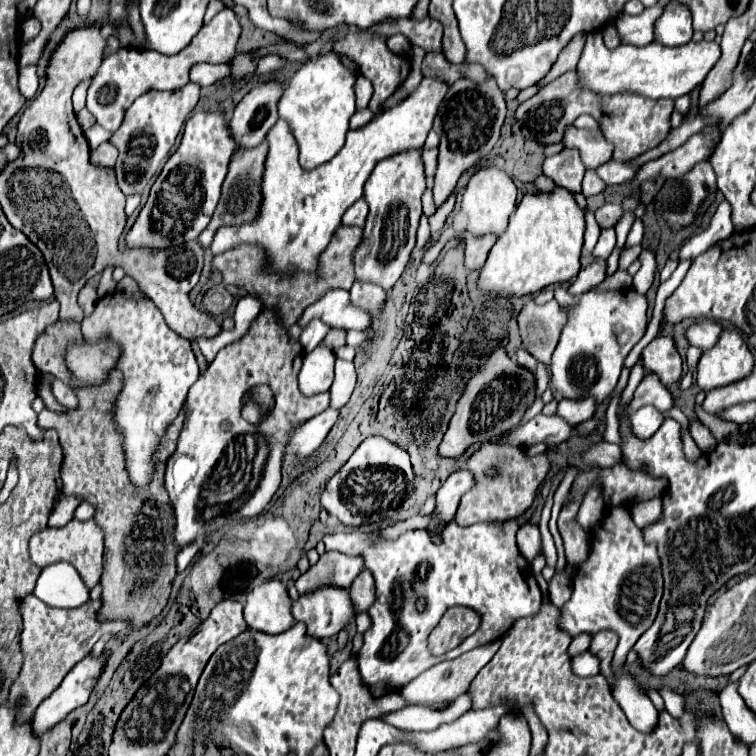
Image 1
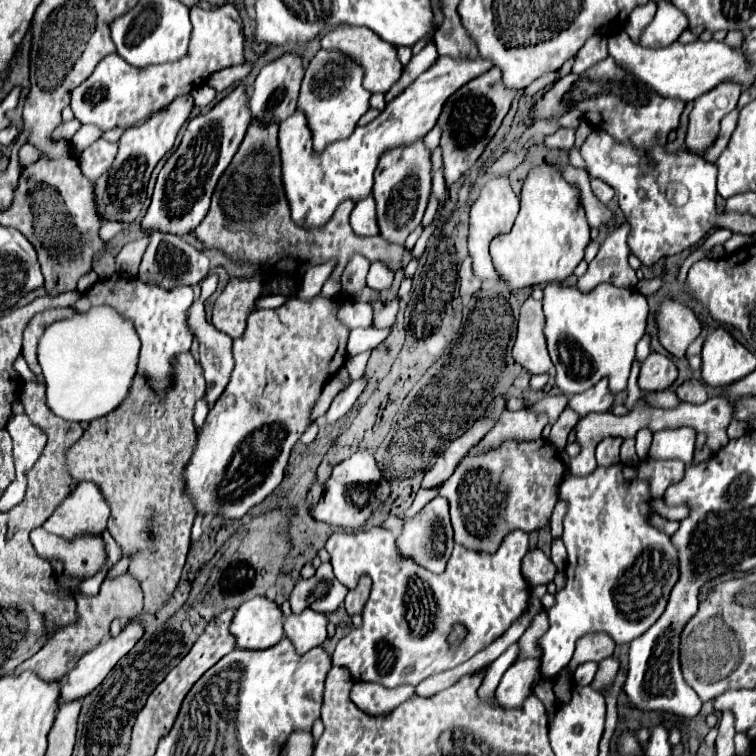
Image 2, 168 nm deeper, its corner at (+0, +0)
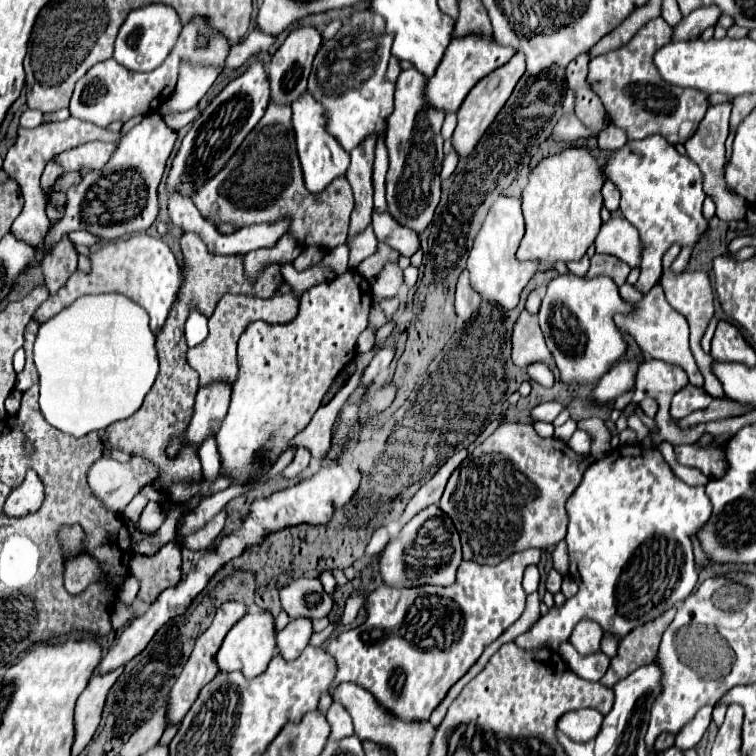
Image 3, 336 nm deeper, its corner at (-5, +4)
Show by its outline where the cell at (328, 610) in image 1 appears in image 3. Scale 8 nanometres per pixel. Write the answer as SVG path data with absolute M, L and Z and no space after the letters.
M309 618L291 620L281 632L277 632L277 652L285 660L295 660L313 636L313 624Z

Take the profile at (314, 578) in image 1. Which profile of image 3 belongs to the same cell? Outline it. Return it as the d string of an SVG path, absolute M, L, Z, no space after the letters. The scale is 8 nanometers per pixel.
M299 578L287 584L281 592L281 604L283 610L291 618L323 618L331 612L333 608L333 596L327 594L317 578Z

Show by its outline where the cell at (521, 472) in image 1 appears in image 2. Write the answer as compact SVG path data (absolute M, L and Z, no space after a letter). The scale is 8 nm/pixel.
M538 438L530 442L522 440L504 440L500 446L484 450L480 454L468 454L438 490L450 504L450 520L454 528L456 544L464 548L472 548L474 552L496 552L500 548L500 540L504 540L514 530L524 530L526 534L534 530L542 530L550 524L552 510L558 500L558 484L566 472L566 466L560 458L560 452L550 446L548 440Z

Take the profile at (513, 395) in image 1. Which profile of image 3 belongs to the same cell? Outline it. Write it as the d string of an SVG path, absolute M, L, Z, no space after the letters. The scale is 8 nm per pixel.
M467 448L457 450L457 452L439 468L439 472L437 472L429 482L425 482L425 484L417 490L417 494L409 500L409 504L407 504L407 508L405 508L405 512L403 512L403 516L399 518L401 524L405 524L407 520L411 520L419 510L427 508L429 504L439 504L439 498L441 498L441 494L443 494L443 488L445 488L449 476L451 476L453 470L467 458L467 454L469 454Z

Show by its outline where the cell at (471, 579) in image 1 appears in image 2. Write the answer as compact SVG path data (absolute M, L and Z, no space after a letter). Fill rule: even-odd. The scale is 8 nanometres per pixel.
M370 528L370 530L366 530L366 532L354 532L354 534L346 534L346 532L336 532L336 534L332 534L330 536L330 540L326 542L326 550L328 550L328 554L332 556L332 568L334 568L334 574L336 574L336 580L340 580L346 588L354 588L356 586L356 578L360 576L360 574L368 574L370 578L372 578L372 589L368 601L366 602L366 606L364 606L364 610L362 610L362 626L354 632L354 634L348 634L348 636L344 636L340 642L338 642L338 646L336 646L336 650L334 650L334 654L332 654L332 664L334 666L340 666L340 668L346 668L348 672L350 672L350 676L352 676L352 680L354 682L376 682L376 684L382 684L384 688L396 688L396 686L400 686L400 684L412 684L412 686L418 686L424 678L428 678L428 676L432 676L432 674L438 674L438 672L444 672L444 670L450 670L450 668L456 668L458 664L462 664L462 662L466 662L468 658L472 658L476 652L480 652L482 648L486 648L488 644L492 644L496 638L500 638L502 634L504 634L504 630L508 630L510 628L510 624L526 610L526 606L528 606L528 598L530 598L530 590L528 590L528 582L524 580L524 576L522 576L522 572L520 572L520 564L522 564L522 558L528 554L528 536L524 534L524 532L512 532L512 536L508 536L508 538L504 538L504 542L502 542L502 546L500 546L500 550L496 552L496 554L478 554L478 552L472 552L472 550L466 550L466 548L462 548L462 546L454 546L454 552L452 552L452 556L450 556L450 560L448 560L448 566L446 566L446 570L444 570L444 574L432 574L432 572L428 572L426 568L422 568L422 566L418 566L418 564L414 564L412 560L402 560L400 556L398 556L398 552L396 552L396 538L394 538L394 534L390 532L390 530L386 530L386 528ZM408 586L410 586L410 600L404 600L404 596L406 596L406 592L408 592ZM456 624L462 624L462 626L466 626L466 638L458 644L458 646L452 646L452 644L448 644L448 636L450 636L450 630L452 630L452 626L456 626ZM376 676L392 676L392 678L376 678ZM400 676L406 676L406 678L400 678Z

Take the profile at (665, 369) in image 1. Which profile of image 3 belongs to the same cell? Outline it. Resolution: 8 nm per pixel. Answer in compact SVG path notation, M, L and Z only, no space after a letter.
M649 358L639 366L631 403L640 405L647 397L655 398L659 404L659 412L669 414L669 402L685 382L687 382L687 374L683 368L663 360Z

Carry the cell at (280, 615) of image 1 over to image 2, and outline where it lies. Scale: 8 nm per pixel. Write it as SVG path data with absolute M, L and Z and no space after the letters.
M256 596L236 610L234 620L230 624L230 632L236 640L236 648L272 648L284 638L282 612L274 602Z

